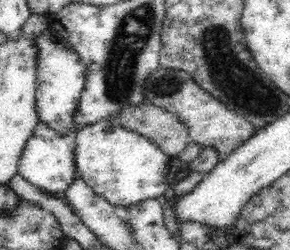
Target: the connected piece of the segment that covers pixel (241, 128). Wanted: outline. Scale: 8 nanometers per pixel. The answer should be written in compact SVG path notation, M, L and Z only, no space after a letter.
M159 66L144 79L142 88L145 103L174 113L187 126L188 143L196 143L201 148L214 147L219 151L220 160L241 147L258 130L244 115L239 115L203 90L185 71Z

